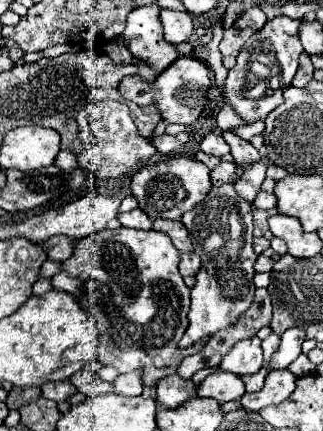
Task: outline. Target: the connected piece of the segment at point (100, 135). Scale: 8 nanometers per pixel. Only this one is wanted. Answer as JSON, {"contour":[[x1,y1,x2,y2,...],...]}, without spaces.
{"contour":[[122,101,90,103,88,107,84,107,84,111,78,113,76,121,80,125,80,139,84,143,84,151,78,157,78,163,84,171,90,171,100,179,120,177,132,171,136,165,148,161,156,153,156,147,148,139,138,135,138,129,128,113,128,105]]}

